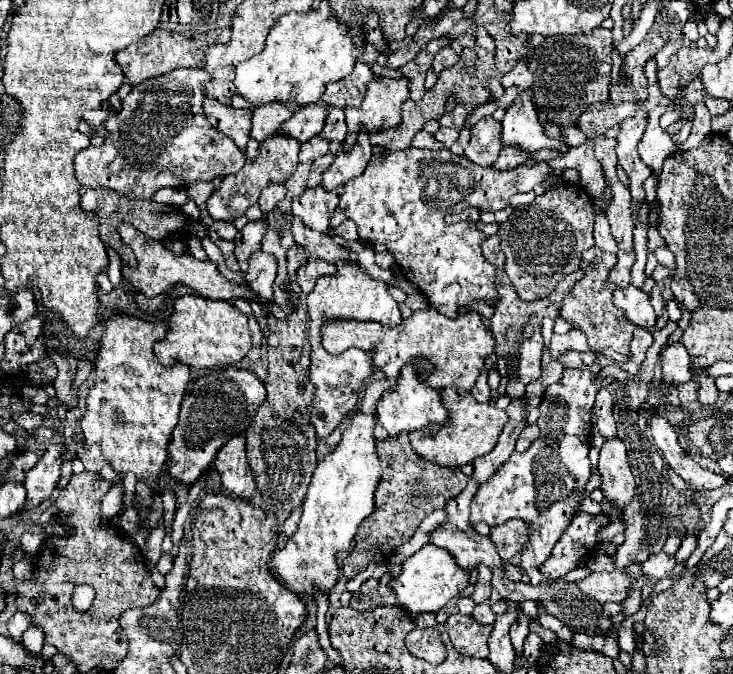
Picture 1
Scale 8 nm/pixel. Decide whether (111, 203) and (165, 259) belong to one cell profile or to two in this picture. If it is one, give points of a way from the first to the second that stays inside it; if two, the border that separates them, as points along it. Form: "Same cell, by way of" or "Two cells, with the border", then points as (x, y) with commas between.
Two cells, with the border (124, 265), (137, 268), (138, 260), (131, 252), (131, 247), (122, 241), (118, 231), (118, 227), (122, 223), (129, 223), (151, 238), (164, 242)

